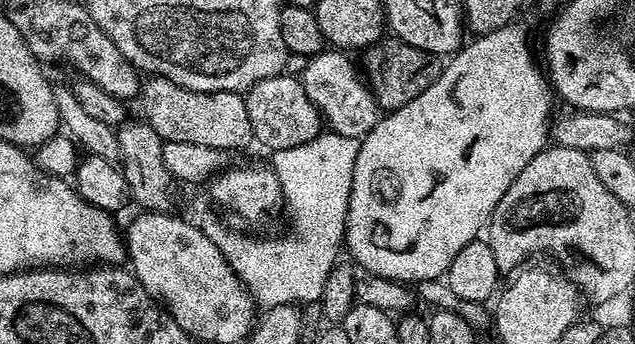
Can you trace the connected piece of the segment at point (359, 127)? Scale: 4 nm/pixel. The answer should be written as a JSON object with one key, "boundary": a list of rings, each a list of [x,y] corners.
{"boundary":[[[325,50],[309,59],[302,83],[310,102],[319,110],[323,123],[331,131],[363,138],[378,119],[378,105],[372,89],[362,79],[361,73],[340,50]]]}

